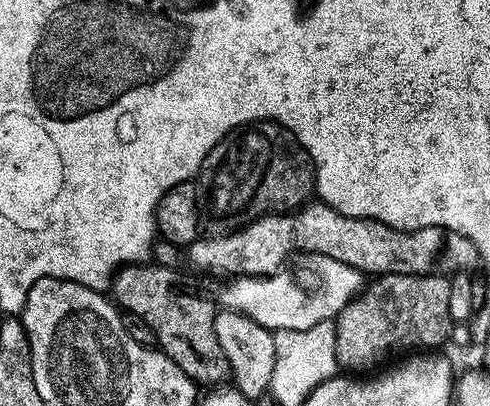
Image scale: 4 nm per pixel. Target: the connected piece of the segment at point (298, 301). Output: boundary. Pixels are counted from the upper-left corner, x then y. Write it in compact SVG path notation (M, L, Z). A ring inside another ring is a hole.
M318 257L318 270L306 281L306 289L294 277L289 277L286 271L280 271L270 277L238 277L235 278L222 293L222 305L234 312L241 312L250 317L254 322L271 331L291 329L304 331L314 327L321 321L333 322L341 313L347 303L353 301L364 288L364 274L358 269L353 269L348 263L340 263L331 257Z

